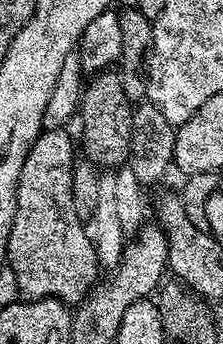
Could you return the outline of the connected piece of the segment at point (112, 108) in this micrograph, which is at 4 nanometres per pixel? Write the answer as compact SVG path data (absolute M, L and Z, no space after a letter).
M108 69L92 74L86 80L81 91L79 101L78 118L83 118L83 143L81 139L81 151L85 158L103 169L119 169L131 158L131 134L133 133L133 101L125 97L125 85L123 76L118 70Z

